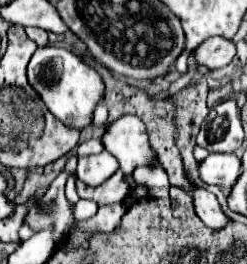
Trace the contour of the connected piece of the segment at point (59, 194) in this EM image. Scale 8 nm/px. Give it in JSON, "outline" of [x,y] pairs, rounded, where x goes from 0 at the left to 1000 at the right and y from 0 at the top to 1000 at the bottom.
{"outline":[[[287,591],[255,636],[255,652],[215,682],[198,727],[126,788],[101,848],[117,848],[134,871],[182,871],[198,856],[223,856],[223,917],[263,909],[279,871],[296,864],[296,780],[263,750],[263,674],[296,652],[312,629],[312,591]]]}

